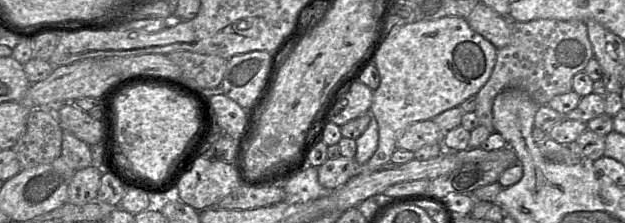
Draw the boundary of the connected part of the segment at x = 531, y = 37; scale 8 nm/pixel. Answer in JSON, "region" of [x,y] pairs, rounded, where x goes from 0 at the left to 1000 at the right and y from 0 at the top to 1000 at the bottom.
{"region":[[[862,85],[848,99],[818,90],[818,184],[795,224],[792,296],[779,368],[762,422],[760,511],[766,561],[790,592],[787,466],[790,439],[810,399],[832,399],[843,413],[862,471],[875,471],[891,426],[915,404],[918,341],[936,314],[950,260],[938,103]]]}

